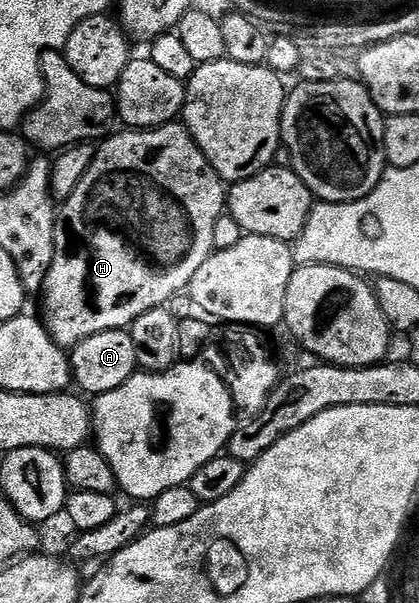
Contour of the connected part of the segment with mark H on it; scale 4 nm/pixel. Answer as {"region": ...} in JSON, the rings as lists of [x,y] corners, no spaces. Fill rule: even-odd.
{"region":[[[170,123],[161,125],[157,129],[142,129],[140,131],[120,131],[100,142],[96,150],[91,167],[83,179],[79,179],[79,187],[69,198],[63,202],[59,209],[59,220],[55,231],[55,255],[51,267],[47,271],[45,281],[39,290],[41,296],[41,313],[43,324],[47,332],[53,337],[56,345],[62,347],[72,347],[78,345],[83,339],[95,335],[99,331],[111,331],[112,329],[128,329],[139,315],[152,309],[160,309],[170,304],[176,293],[184,294],[189,288],[191,279],[199,267],[210,255],[215,252],[213,240],[215,239],[215,223],[227,209],[227,185],[221,180],[221,176],[211,167],[207,155],[195,143],[195,139],[190,135],[188,129],[181,123]]]}

